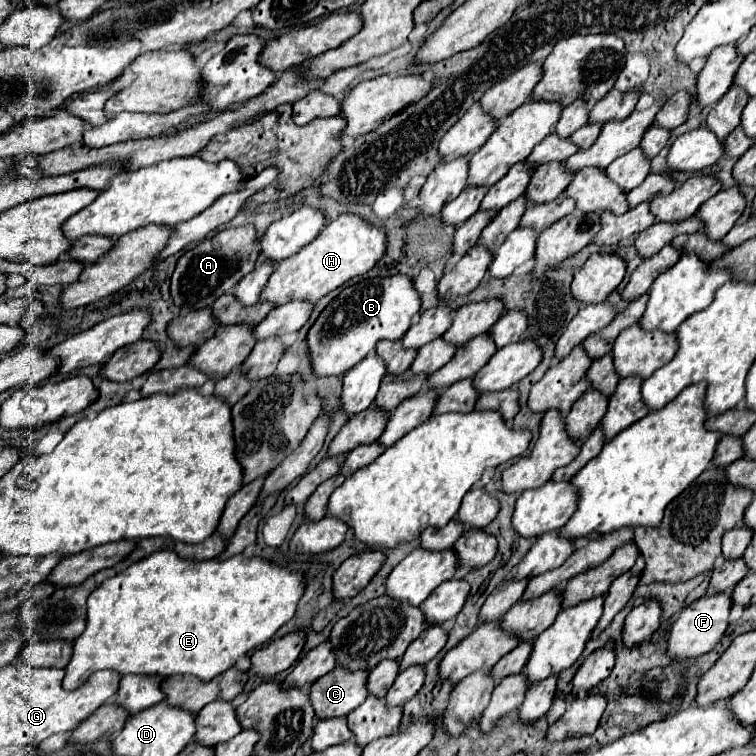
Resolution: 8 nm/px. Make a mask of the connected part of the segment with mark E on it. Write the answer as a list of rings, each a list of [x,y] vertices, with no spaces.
[[[170,550],[154,552],[148,558],[132,564],[116,578],[108,578],[88,598],[86,630],[74,640],[74,654],[66,666],[64,690],[76,690],[96,670],[118,670],[120,674],[192,674],[200,680],[228,670],[236,660],[256,646],[268,642],[276,630],[286,624],[306,588],[304,572],[274,564],[272,560],[236,554],[220,560],[180,558]]]

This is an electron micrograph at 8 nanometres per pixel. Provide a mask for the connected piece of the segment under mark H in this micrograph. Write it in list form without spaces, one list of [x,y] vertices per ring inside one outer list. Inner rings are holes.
[[[342,214],[326,224],[314,242],[310,242],[290,258],[284,258],[276,266],[276,272],[270,276],[260,300],[272,302],[276,306],[300,298],[318,302],[322,296],[336,290],[350,278],[362,276],[372,270],[386,254],[386,244],[386,232],[382,228],[372,226],[356,214]]]

